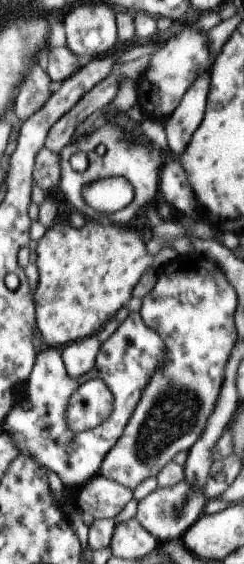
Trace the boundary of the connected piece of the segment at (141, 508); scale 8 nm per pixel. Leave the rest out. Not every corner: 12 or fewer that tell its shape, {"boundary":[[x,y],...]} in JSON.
{"boundary":[[184,479],[137,502],[160,543],[179,540],[207,499]]}

